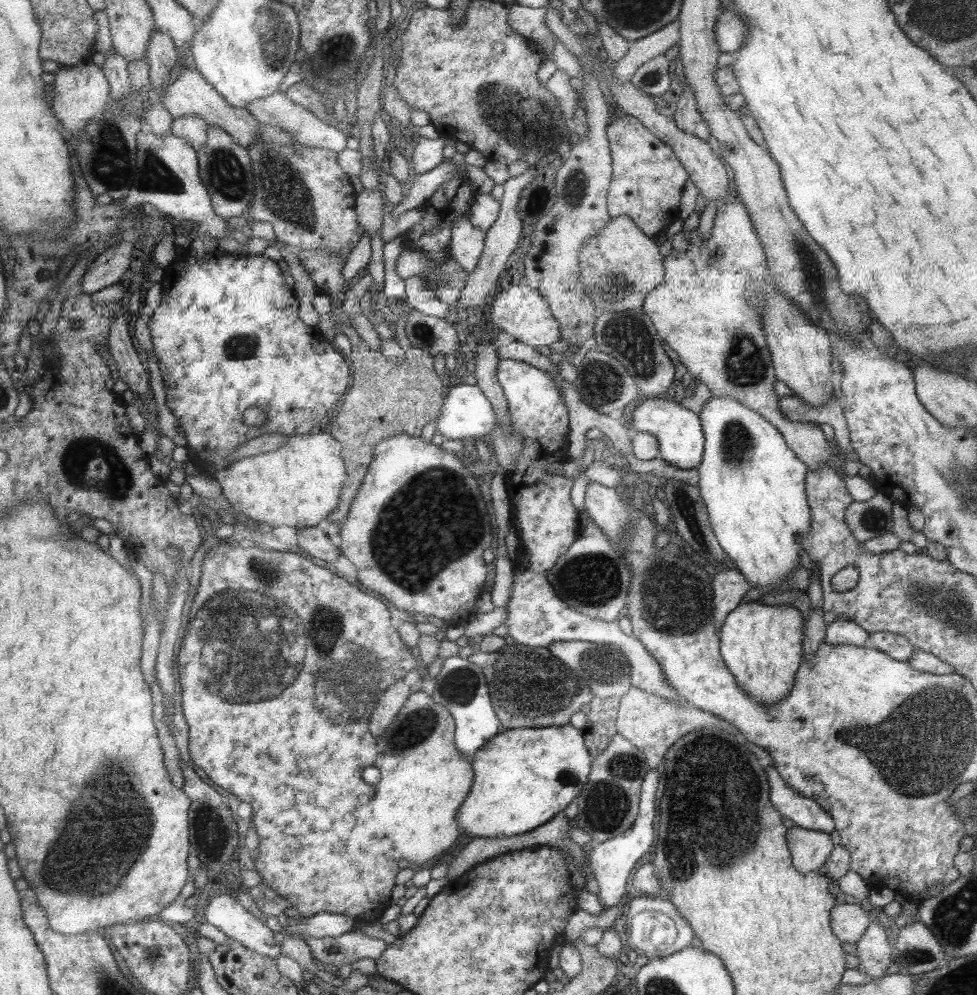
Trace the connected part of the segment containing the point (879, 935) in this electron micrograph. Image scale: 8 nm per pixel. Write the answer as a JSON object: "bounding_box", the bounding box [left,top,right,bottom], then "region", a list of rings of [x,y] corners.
{"bounding_box":[855,916,893,979],"region":[[[873,916],[865,934],[856,943],[855,956],[859,958],[857,970],[872,979],[885,976],[885,969],[893,960],[892,946],[883,928],[886,921]]]}

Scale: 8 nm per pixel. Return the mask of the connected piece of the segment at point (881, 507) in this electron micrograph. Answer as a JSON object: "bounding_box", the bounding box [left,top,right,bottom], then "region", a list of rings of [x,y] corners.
{"bounding_box":[846,492,893,543],"region":[[[876,492],[869,500],[852,502],[846,510],[846,524],[861,543],[891,532],[893,500],[883,492]]]}

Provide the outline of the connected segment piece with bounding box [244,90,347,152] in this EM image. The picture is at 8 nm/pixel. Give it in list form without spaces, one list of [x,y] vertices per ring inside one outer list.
[[[277,90],[274,94],[267,95],[262,99],[253,99],[251,103],[247,103],[244,109],[251,114],[256,122],[271,127],[279,127],[290,133],[297,143],[307,147],[331,149],[333,152],[341,152],[345,148],[347,135],[344,132],[331,124],[328,125],[321,120],[317,120],[307,108],[293,104],[293,100],[289,100],[286,92]]]

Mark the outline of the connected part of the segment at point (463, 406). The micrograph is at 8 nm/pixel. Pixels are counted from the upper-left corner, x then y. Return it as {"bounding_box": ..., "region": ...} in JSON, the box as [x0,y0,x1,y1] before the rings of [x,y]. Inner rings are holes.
{"bounding_box":[435,383,495,439],"region":[[[450,383],[447,399],[435,417],[435,431],[443,439],[479,438],[495,428],[490,403],[476,385]]]}

